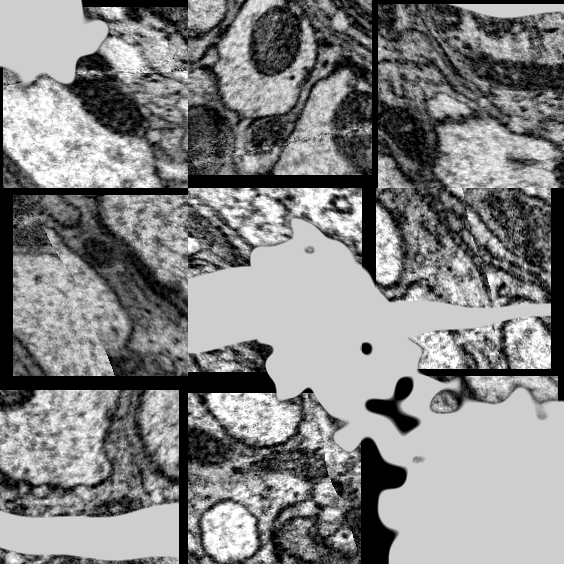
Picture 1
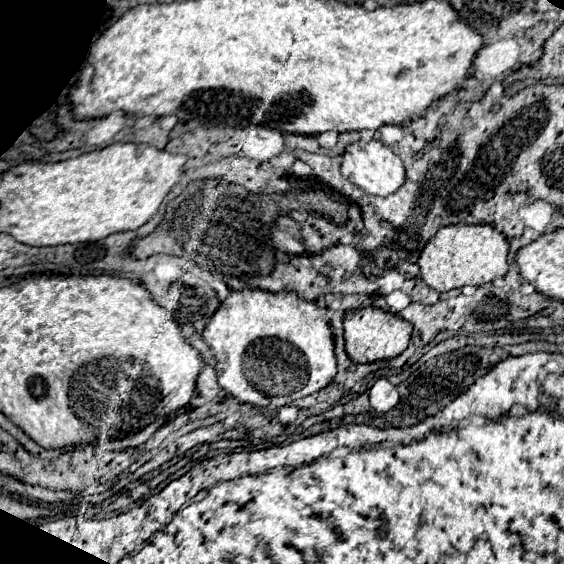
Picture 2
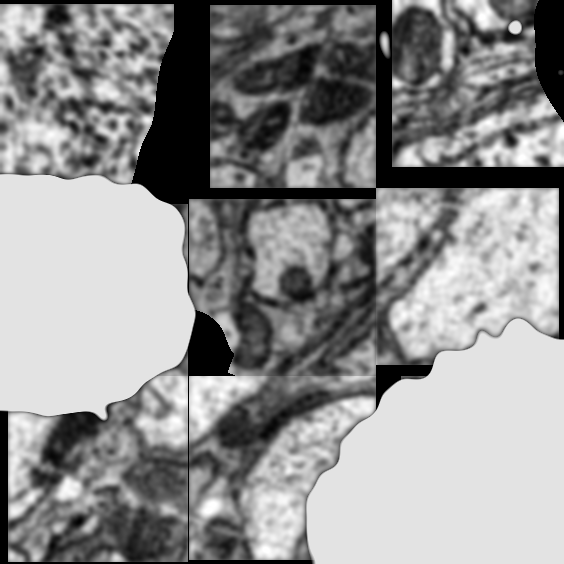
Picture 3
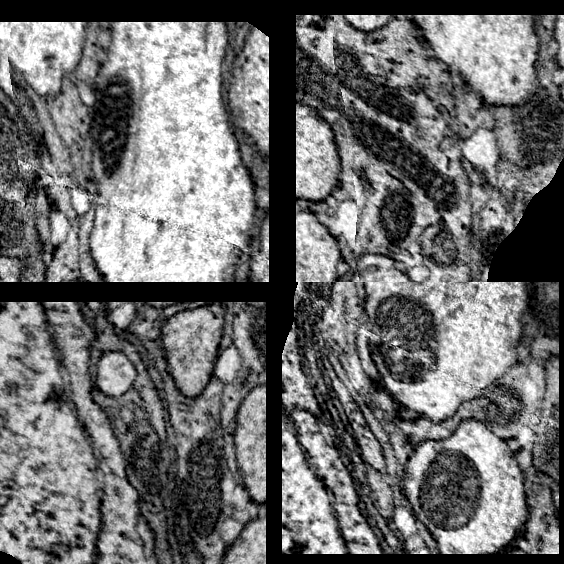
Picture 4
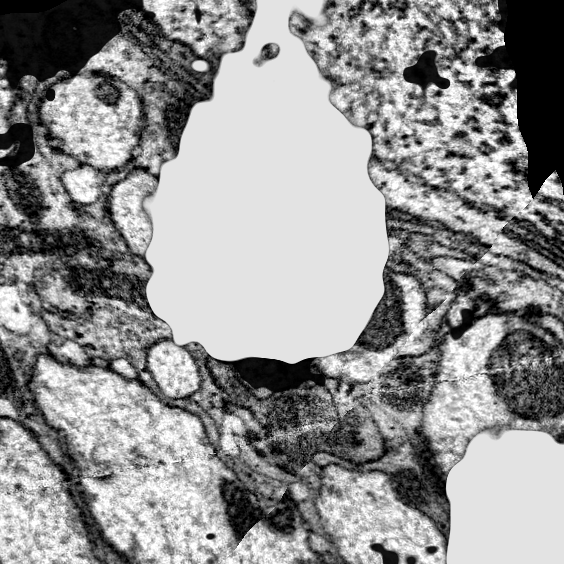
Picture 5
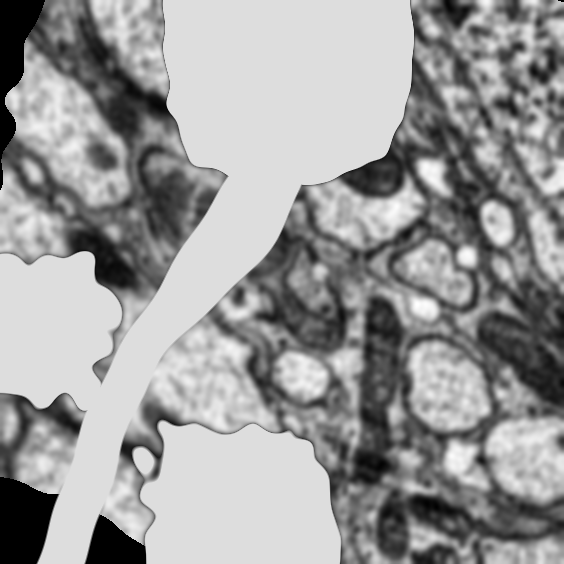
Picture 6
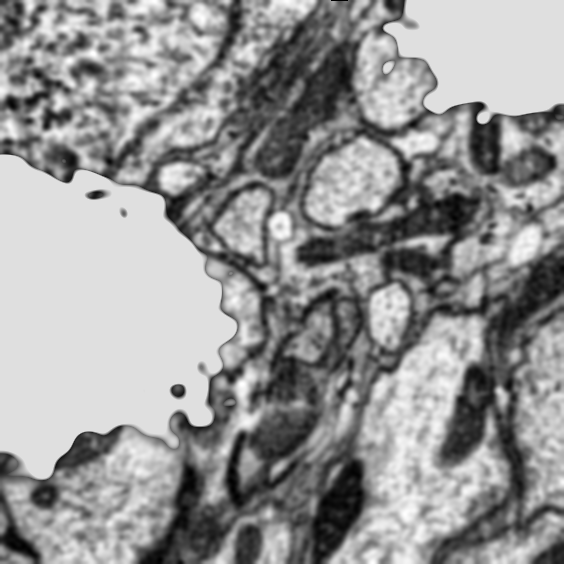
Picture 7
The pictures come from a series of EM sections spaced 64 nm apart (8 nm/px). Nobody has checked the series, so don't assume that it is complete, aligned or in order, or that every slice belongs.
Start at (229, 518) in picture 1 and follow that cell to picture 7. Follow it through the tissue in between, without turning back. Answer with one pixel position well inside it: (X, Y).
(389, 313)

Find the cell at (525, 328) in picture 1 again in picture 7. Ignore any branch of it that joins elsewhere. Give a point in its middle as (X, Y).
(239, 228)

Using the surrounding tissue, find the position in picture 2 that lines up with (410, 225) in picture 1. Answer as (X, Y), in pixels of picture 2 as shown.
(542, 310)

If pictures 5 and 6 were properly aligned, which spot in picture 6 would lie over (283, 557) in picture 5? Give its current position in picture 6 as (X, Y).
(59, 250)

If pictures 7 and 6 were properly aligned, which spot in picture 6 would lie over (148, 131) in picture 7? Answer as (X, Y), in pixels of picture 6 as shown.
(545, 206)

